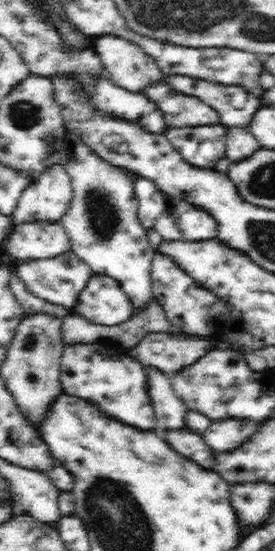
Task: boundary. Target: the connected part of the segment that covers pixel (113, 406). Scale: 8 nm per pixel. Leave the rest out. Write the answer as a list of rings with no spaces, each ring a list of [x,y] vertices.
[[[109,339],[97,343],[72,342],[62,353],[60,366],[61,386],[71,394],[83,395],[104,406],[108,414],[114,414],[122,422],[136,428],[150,430],[156,428],[156,414],[152,408],[149,393],[149,369],[125,354],[112,354],[105,350]]]

